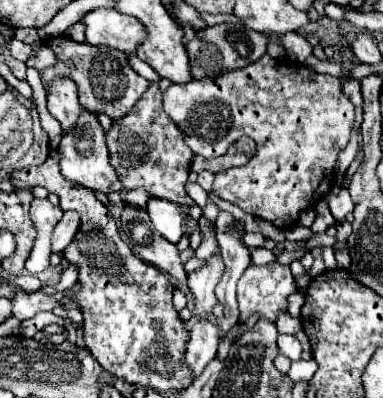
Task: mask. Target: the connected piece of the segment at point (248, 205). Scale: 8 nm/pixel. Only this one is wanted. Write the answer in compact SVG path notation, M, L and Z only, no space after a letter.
M265 54L243 70L231 70L231 74L219 74L219 78L207 78L207 82L191 80L187 84L171 84L163 92L163 110L183 132L183 140L203 158L215 158L227 152L229 144L241 136L255 140L255 156L237 168L221 170L215 174L211 192L221 200L237 204L241 210L261 220L273 222L285 230L297 224L299 212L313 208L335 182L337 154L347 146L351 124L355 120L351 100L343 94L343 84L335 76L317 74L303 64L271 58Z

